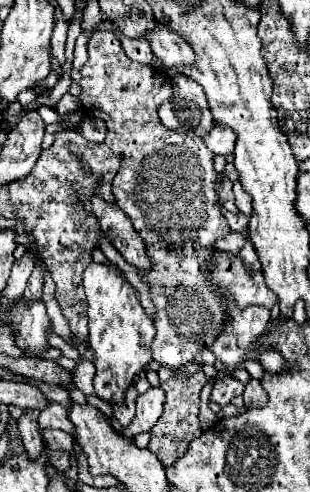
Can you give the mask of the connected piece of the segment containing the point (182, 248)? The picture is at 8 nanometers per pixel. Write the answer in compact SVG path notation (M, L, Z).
M97 31L89 39L89 61L81 67L81 103L87 115L99 117L107 125L105 145L123 157L121 169L113 179L113 195L115 203L121 211L125 211L139 237L147 245L147 257L151 261L149 269L139 269L141 281L149 287L149 297L155 305L155 327L157 335L151 345L153 359L169 369L179 369L187 363L195 361L197 351L211 347L211 343L223 333L227 321L225 305L233 301L239 309L247 305L259 305L271 309L277 303L277 295L265 285L265 277L261 271L253 271L251 265L245 265L241 257L231 253L221 253L213 247L217 237L229 233L227 219L221 211L215 191L217 173L213 169L213 153L205 147L203 139L197 135L179 135L167 129L157 109L171 97L169 79L161 77L161 71L143 67L141 63L131 61L119 37L113 31Z

